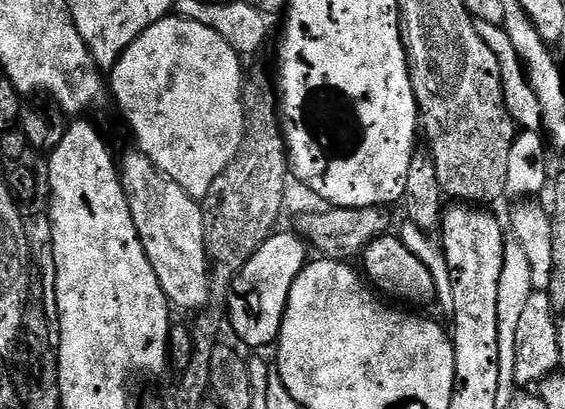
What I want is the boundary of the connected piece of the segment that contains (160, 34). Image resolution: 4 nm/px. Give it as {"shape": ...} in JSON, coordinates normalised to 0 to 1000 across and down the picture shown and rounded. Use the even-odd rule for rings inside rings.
{"shape":[[[301,39],[297,44],[285,44],[274,59],[267,59],[267,68],[260,68],[257,76],[246,86],[230,112],[214,130],[214,139],[209,142],[207,154],[196,166],[196,181],[200,181],[200,240],[207,247],[207,259],[214,267],[214,279],[221,286],[221,298],[225,306],[235,315],[235,337],[239,345],[241,364],[248,367],[250,374],[257,377],[258,384],[265,389],[278,406],[278,413],[285,418],[287,425],[297,430],[297,435],[310,450],[317,450],[317,460],[324,460],[324,469],[331,469],[338,482],[350,489],[361,487],[363,474],[373,460],[373,450],[381,450],[381,430],[388,430],[388,421],[395,421],[395,411],[402,411],[402,401],[409,401],[409,391],[416,391],[416,372],[423,372],[423,362],[430,352],[430,333],[434,330],[434,276],[430,274],[430,244],[427,242],[427,205],[430,198],[430,169],[427,171],[427,152],[430,152],[428,134],[418,132],[409,117],[409,108],[402,108],[402,98],[395,98],[395,88],[388,88],[388,78],[381,78],[373,68],[366,68],[366,59],[352,59],[345,49],[336,44],[322,44],[319,39]],[[228,200],[257,200],[257,235],[250,240],[246,230],[239,225],[225,225],[228,210],[239,210],[239,205],[228,205]]]}

